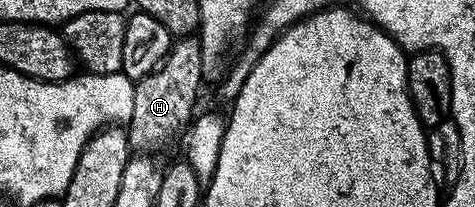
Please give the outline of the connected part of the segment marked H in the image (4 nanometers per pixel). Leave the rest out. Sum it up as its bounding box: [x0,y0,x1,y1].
[126,37,204,153]

